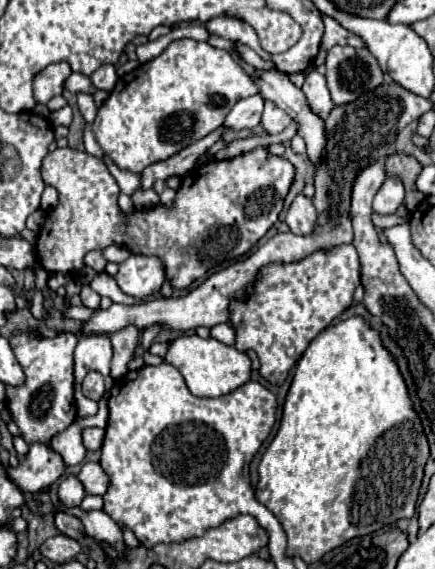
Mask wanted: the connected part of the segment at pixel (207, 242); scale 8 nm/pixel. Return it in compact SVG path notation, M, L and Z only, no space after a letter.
M68 146L48 152L48 156L42 162L42 178L46 184L58 190L58 206L46 214L44 226L40 228L36 240L38 264L46 272L70 272L78 276L84 268L84 256L90 250L100 250L116 244L124 246L130 254L156 256L164 266L166 280L172 284L174 290L180 290L188 288L194 280L204 276L210 266L218 266L222 262L246 254L270 230L270 226L278 220L282 200L288 194L290 184L294 180L294 166L280 156L270 156L266 148L256 148L244 156L230 160L208 162L196 166L190 174L182 178L182 184L174 198L174 206L166 208L158 204L148 210L132 210L130 214L122 212L118 206L120 188L114 176L110 174L108 166L86 152Z

